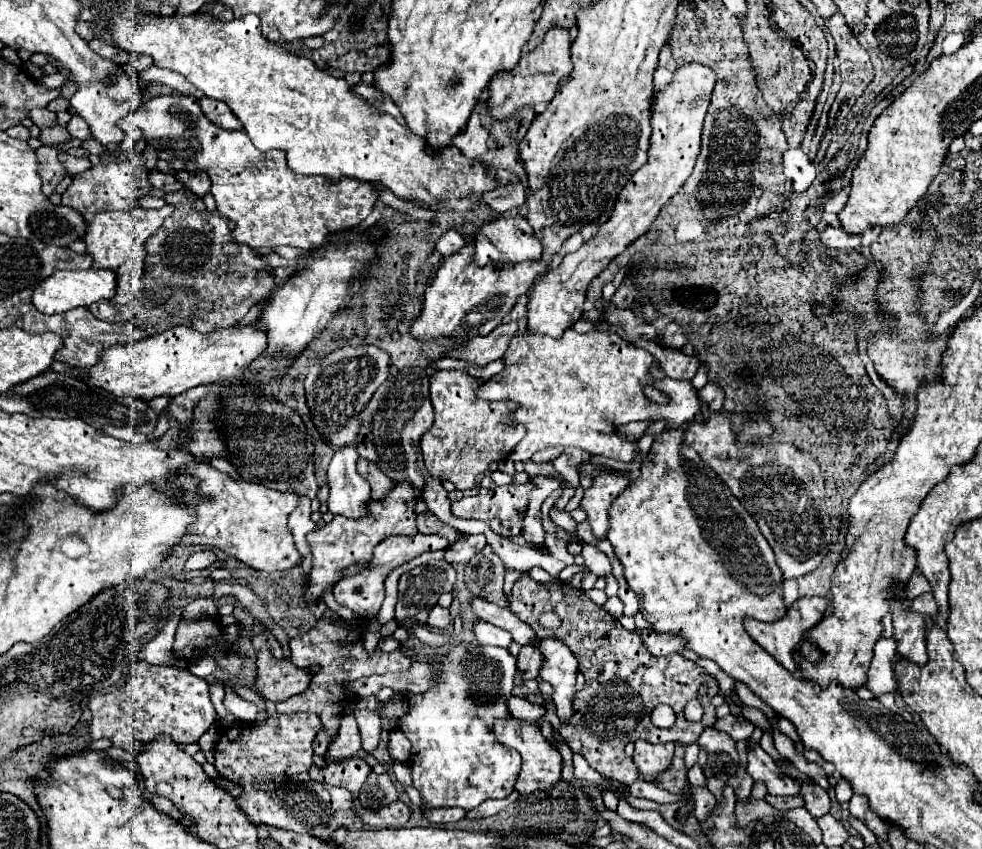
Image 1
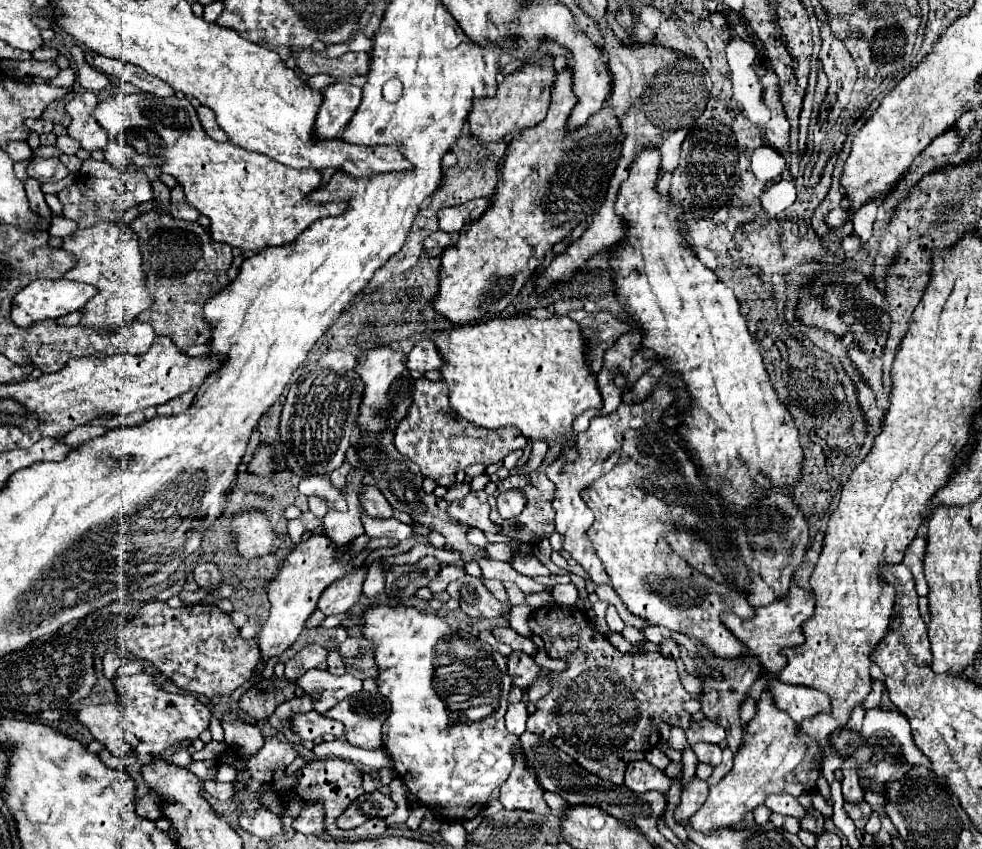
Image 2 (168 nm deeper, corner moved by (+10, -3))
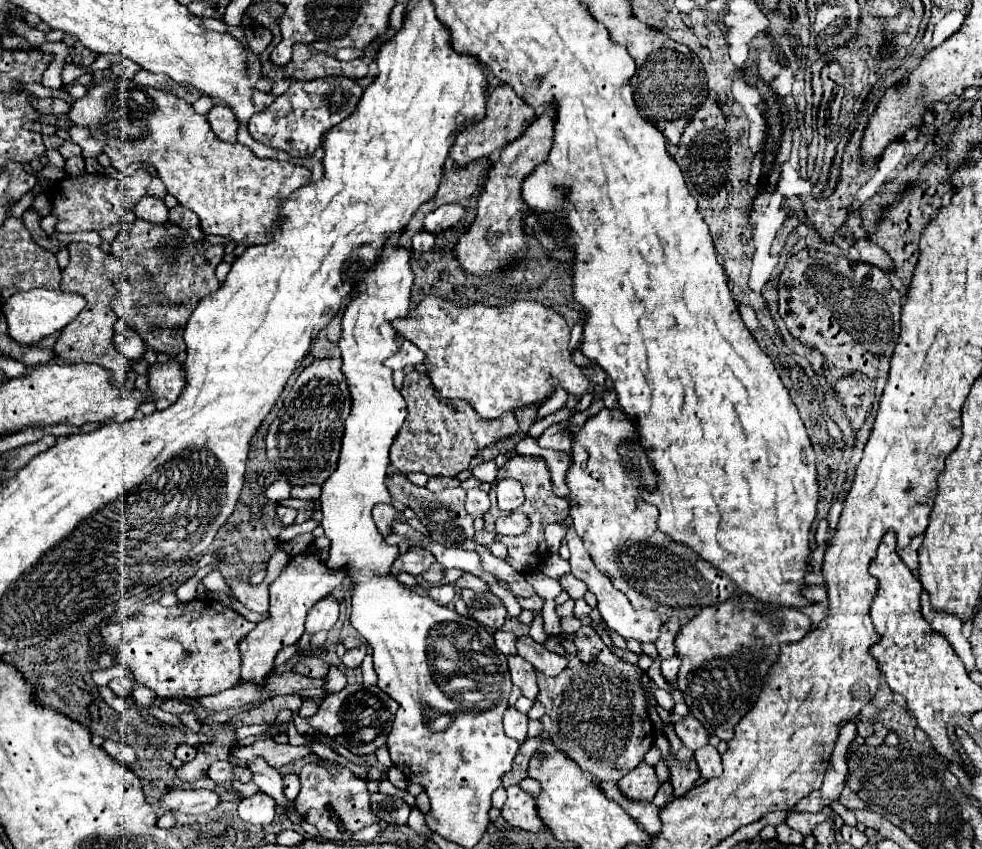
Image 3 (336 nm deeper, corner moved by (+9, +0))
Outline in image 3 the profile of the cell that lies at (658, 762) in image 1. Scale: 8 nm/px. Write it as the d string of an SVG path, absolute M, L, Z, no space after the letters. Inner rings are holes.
M642 761L640 765L636 765L636 769L632 769L628 775L624 775L620 779L618 787L630 799L648 799L648 801L652 801L658 787L660 787L660 779L656 775L656 769Z

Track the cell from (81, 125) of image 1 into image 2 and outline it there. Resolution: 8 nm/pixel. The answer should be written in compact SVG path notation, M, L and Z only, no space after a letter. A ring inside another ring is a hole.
M59 136L57 138L57 144L55 144L63 154L75 154L77 150L79 150L79 142L77 140L73 140L71 136Z

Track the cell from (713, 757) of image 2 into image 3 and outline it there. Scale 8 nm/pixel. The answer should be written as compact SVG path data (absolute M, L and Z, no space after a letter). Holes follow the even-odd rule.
M706 745L702 749L696 749L694 751L694 759L698 761L702 777L712 779L712 777L718 777L722 773L722 755L718 753L716 747Z

